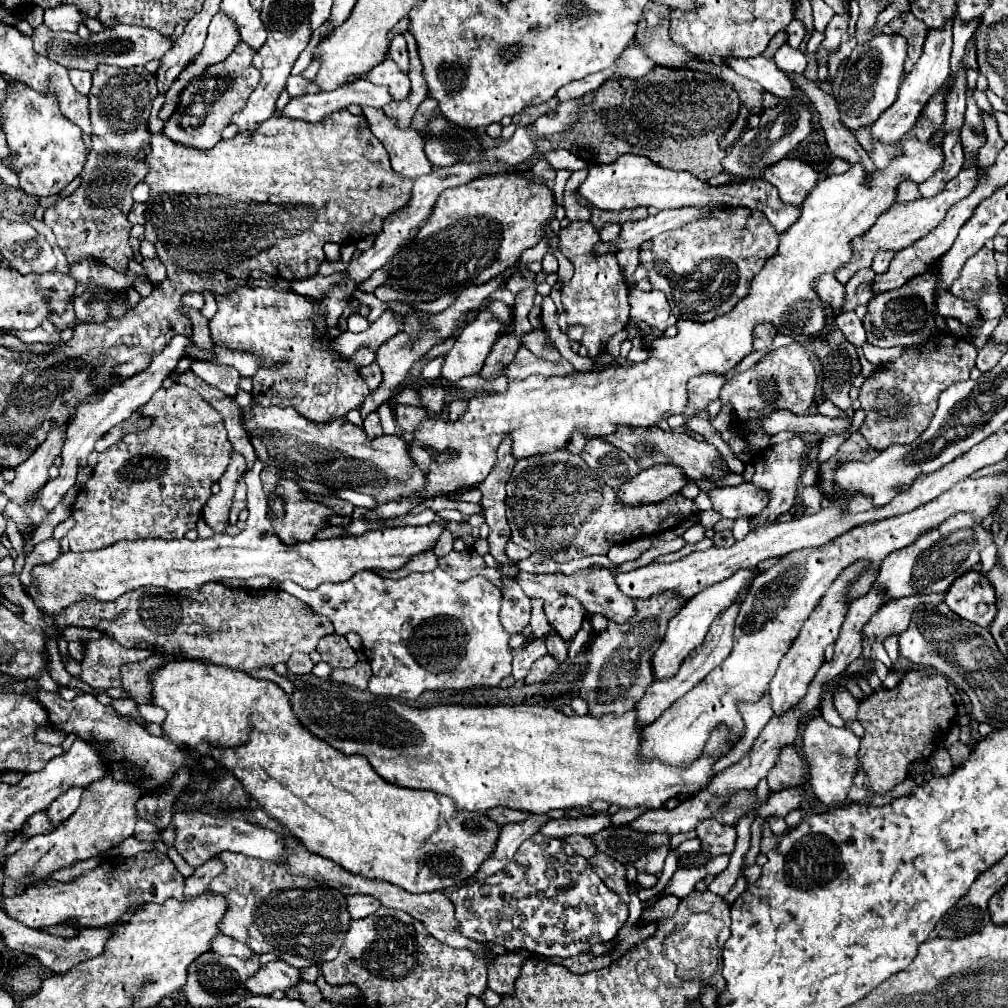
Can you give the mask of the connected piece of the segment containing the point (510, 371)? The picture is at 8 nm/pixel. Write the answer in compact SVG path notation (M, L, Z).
M520 348L518 354L514 356L512 362L508 362L502 368L502 376L510 378L510 380L520 380L520 378L528 378L534 374L542 374L542 376L556 376L556 374L568 374L574 372L572 364L568 364L566 360L560 360L558 364L550 364L544 362L540 358L536 358L528 348Z

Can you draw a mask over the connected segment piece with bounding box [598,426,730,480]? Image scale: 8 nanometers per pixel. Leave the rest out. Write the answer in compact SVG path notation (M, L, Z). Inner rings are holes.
M618 426L618 430L614 434L608 436L598 436L604 442L624 450L626 454L630 454L632 458L636 458L640 462L640 468L652 468L656 464L676 464L684 470L684 474L688 474L688 480L722 480L730 474L730 468L726 466L726 462L722 460L720 452L716 446L708 444L708 442L698 442L694 438L690 438L688 434L676 434L676 432L664 432L658 426L652 426L648 430L644 428L630 428L630 426Z

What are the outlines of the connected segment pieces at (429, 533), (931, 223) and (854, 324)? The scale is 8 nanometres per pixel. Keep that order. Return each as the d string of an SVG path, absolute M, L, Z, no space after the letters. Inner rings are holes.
M260 460L244 474L248 486L248 526L238 536L216 534L198 540L120 540L96 552L66 552L50 564L34 568L32 586L26 590L38 608L56 614L62 608L80 600L82 594L92 594L100 600L118 598L142 586L162 586L172 592L200 590L208 582L222 578L254 578L266 576L276 582L292 580L302 588L314 590L324 582L346 582L360 570L400 570L414 556L432 550L438 536L446 530L448 522L430 522L424 526L384 526L364 532L360 536L328 538L296 542L292 548L284 546L272 532L272 522L266 518L266 494L262 490Z
M964 126L964 128L962 128L962 146L964 146L964 158L966 158L966 162L964 162L960 174L958 174L954 180L950 180L950 182L946 184L946 188L944 188L936 198L920 198L920 200L914 200L914 202L896 202L888 212L884 212L884 214L876 220L876 226L872 226L872 230L868 230L868 234L860 236L860 238L854 238L852 246L854 246L854 252L856 252L856 254L854 254L852 262L848 262L848 266L844 266L842 270L836 272L836 278L838 278L842 284L846 284L858 270L870 268L872 258L876 256L876 252L878 252L880 248L888 248L888 250L898 252L898 250L910 246L912 242L916 242L918 238L922 238L924 234L928 234L930 230L934 230L934 228L944 220L948 208L954 206L956 202L960 202L960 198L966 198L966 196L976 188L976 182L978 182L978 178L976 178L978 168L974 166L974 160L976 160L976 152L978 152L978 148L980 148L982 144L984 144L984 134L980 136L980 132L976 132L974 128Z
M844 312L836 318L836 326L842 330L848 342L862 346L866 342L866 334L862 328L862 320L856 316L856 312Z

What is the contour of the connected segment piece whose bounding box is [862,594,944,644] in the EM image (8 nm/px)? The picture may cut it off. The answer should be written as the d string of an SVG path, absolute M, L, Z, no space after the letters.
M930 594L930 596L908 596L900 600L890 600L886 602L876 614L872 614L870 622L864 624L862 634L866 640L872 642L884 642L892 634L900 634L902 630L908 628L910 616L918 602L932 602L940 604L944 600L944 594Z

